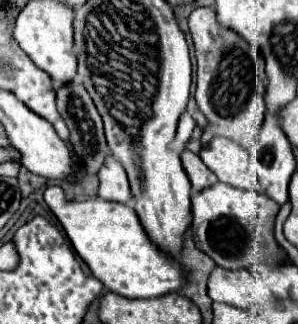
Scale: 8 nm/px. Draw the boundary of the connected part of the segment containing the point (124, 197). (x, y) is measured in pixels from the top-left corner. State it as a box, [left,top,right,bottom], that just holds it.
[98,157,132,203]

